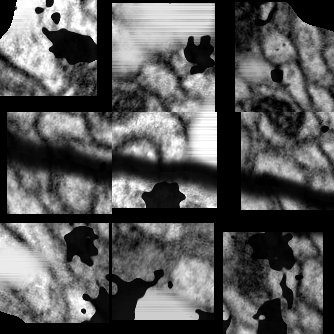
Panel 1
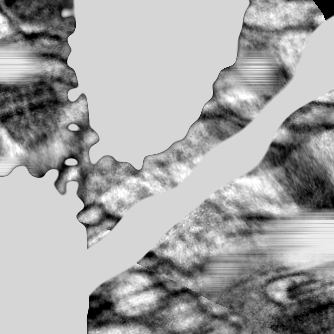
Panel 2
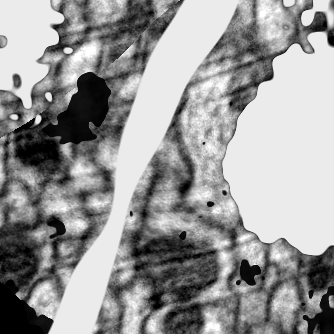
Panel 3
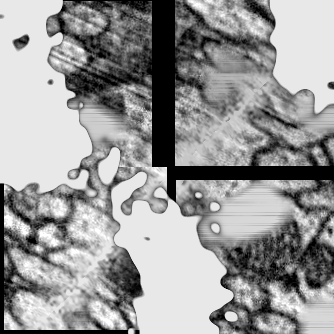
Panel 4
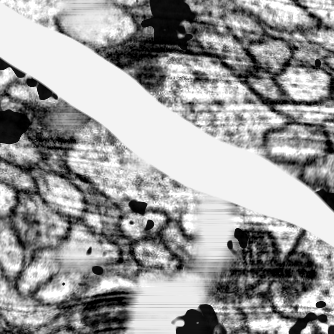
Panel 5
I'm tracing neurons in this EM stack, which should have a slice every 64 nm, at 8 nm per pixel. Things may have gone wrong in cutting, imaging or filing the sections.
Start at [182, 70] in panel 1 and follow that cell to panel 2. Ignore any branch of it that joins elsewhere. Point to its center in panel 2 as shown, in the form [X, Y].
[44, 45]

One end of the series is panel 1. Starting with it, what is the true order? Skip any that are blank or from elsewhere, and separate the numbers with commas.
1, 2, 3, 4, 5

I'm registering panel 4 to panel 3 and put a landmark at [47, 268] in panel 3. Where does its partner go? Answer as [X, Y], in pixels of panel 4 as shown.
[239, 333]

